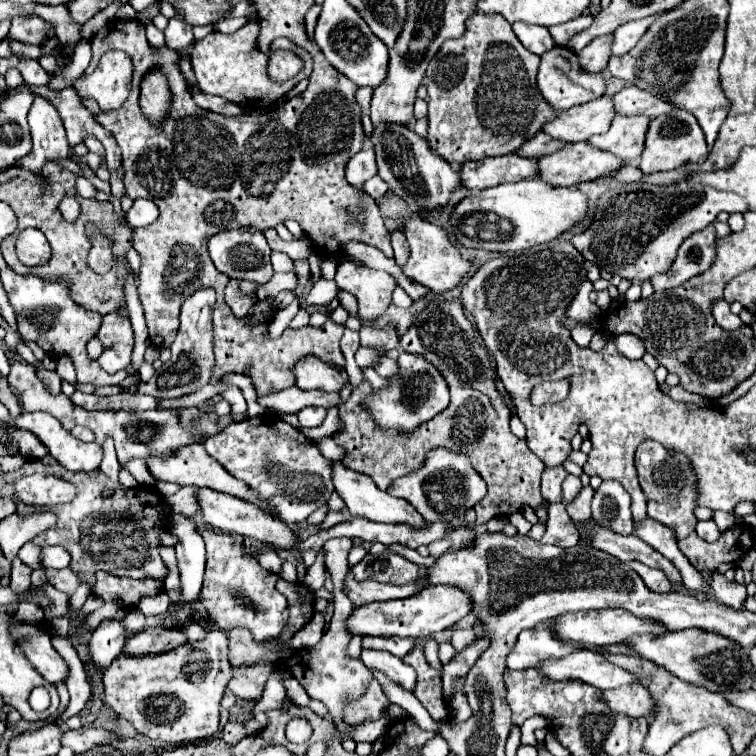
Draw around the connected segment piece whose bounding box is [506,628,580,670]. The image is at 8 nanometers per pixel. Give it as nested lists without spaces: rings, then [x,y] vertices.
[[[530,628],[520,632],[512,652],[506,656],[506,668],[532,668],[550,656],[566,656],[574,650],[580,650],[580,646],[558,640],[550,628]]]

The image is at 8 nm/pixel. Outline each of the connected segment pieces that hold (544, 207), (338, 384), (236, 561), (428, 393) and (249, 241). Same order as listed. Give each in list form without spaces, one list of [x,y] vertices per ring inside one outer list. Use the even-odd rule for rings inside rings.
[[[520,180],[514,184],[500,184],[488,190],[480,190],[476,194],[466,196],[462,202],[458,202],[450,212],[450,238],[458,246],[468,248],[482,248],[490,252],[508,252],[508,250],[526,250],[536,244],[544,244],[566,232],[570,226],[574,226],[578,220],[586,216],[586,196],[576,190],[574,186],[562,188],[562,186],[550,186],[542,180]]]
[[[308,356],[296,366],[296,386],[324,392],[340,392],[348,386],[348,374],[340,368],[328,366],[314,356]]]
[[[200,530],[200,534],[206,542],[206,574],[200,594],[206,608],[206,620],[214,622],[222,630],[230,630],[234,626],[248,628],[252,630],[254,640],[280,636],[286,616],[284,600],[280,600],[280,592],[274,588],[278,574],[264,570],[256,558],[246,554],[242,546],[232,540],[232,536],[216,534],[212,530]]]
[[[400,352],[396,364],[398,376],[388,378],[388,386],[368,394],[362,406],[370,410],[372,420],[378,424],[380,430],[396,430],[400,434],[410,434],[420,424],[428,422],[430,418],[448,408],[450,392],[444,376],[440,376],[440,370],[434,364],[430,364],[424,356]]]
[[[238,228],[238,230],[224,230],[224,232],[218,232],[214,234],[210,240],[208,240],[208,252],[210,252],[210,258],[214,262],[214,266],[228,274],[230,278],[238,278],[238,280],[252,280],[256,284],[266,284],[274,270],[272,270],[272,264],[270,264],[270,246],[266,242],[266,236],[264,232],[260,230],[252,230],[252,228]]]

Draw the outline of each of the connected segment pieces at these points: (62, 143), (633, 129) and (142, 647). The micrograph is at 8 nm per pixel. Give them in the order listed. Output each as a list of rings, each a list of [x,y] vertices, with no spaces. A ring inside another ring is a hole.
[[[40,94],[34,96],[34,104],[28,112],[28,124],[34,148],[18,162],[18,166],[36,174],[48,160],[68,156],[68,140],[62,118],[48,98]]]
[[[614,116],[608,132],[590,136],[588,144],[632,162],[642,154],[648,122],[646,116]]]
[[[156,626],[156,628],[146,628],[146,630],[134,634],[132,638],[128,638],[124,644],[124,654],[138,656],[138,658],[154,656],[154,654],[170,652],[172,648],[176,648],[184,642],[186,642],[186,638],[180,630]]]

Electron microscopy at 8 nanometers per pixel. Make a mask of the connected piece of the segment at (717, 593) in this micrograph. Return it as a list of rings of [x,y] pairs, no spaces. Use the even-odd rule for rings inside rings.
[[[714,574],[712,576],[712,590],[714,590],[714,598],[730,608],[744,608],[744,602],[748,598],[746,594],[746,586],[744,584],[736,584],[736,582],[728,582],[724,576]]]

